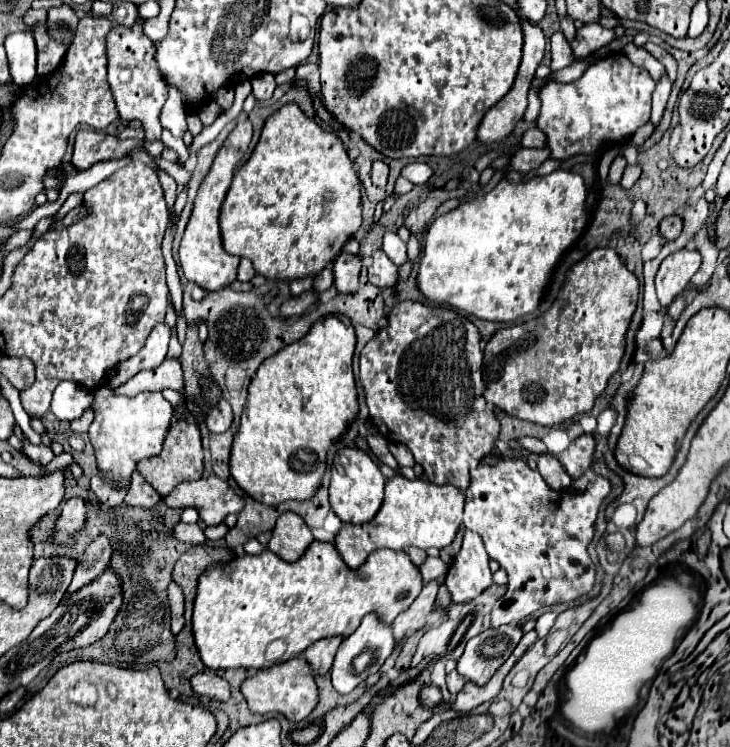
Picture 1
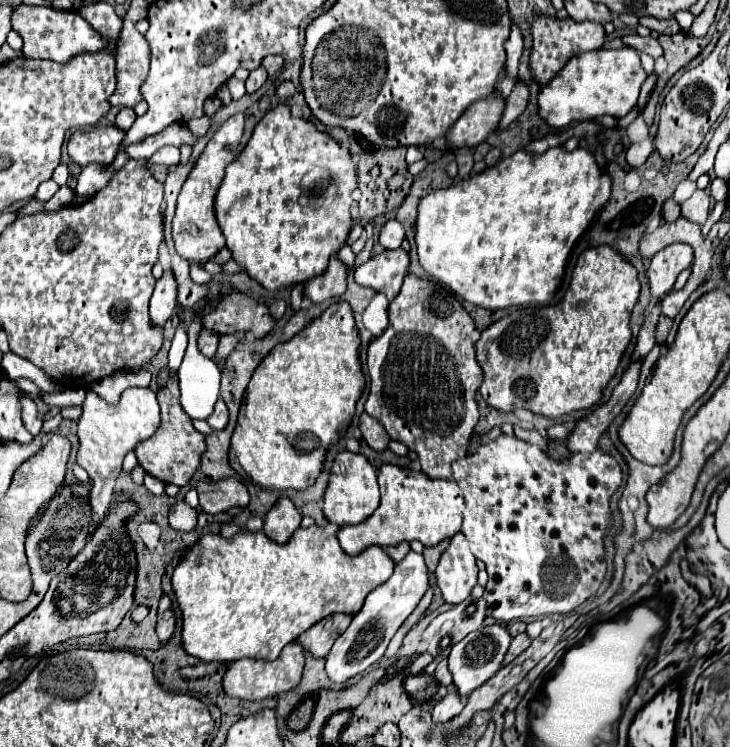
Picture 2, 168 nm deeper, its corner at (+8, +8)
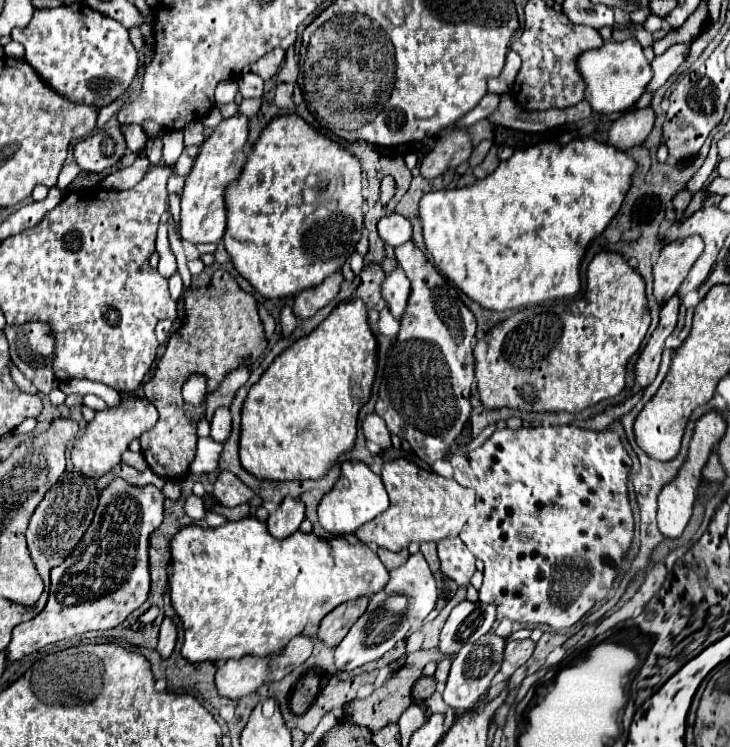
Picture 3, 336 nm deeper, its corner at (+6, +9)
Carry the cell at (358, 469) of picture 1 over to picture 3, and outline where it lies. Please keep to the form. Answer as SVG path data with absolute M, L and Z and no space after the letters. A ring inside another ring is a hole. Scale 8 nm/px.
M345 461L341 465L341 477L335 483L335 487L321 499L317 513L319 523L329 533L355 533L363 523L375 519L379 513L383 513L389 507L387 491L381 483L381 477L373 473L365 463L361 461Z

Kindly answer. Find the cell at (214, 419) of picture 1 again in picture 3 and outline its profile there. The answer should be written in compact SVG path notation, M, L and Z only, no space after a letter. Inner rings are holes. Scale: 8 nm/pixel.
M219 407L211 419L211 437L223 443L231 431L231 413L229 407Z

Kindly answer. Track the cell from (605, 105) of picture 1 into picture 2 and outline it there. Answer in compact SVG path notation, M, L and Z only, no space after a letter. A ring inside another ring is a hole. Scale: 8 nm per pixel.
M633 48L595 50L573 56L563 70L539 92L539 114L547 124L563 128L575 120L591 120L601 114L623 118L639 98L639 90L647 74L641 66L639 54Z

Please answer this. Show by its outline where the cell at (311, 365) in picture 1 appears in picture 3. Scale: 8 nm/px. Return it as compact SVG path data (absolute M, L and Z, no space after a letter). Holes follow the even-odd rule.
M349 299L337 305L335 311L309 335L297 339L285 349L249 389L243 403L239 461L247 473L267 481L303 481L321 479L335 459L349 451L355 443L359 409L371 397L375 379L377 341L367 325L367 307L361 299Z

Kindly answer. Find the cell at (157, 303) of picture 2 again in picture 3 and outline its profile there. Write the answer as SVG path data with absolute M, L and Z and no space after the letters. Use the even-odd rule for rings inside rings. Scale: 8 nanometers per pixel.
M163 217L157 233L157 253L159 253L159 275L165 279L171 279L171 275L177 273L175 255L171 253L169 239L167 239L167 219Z

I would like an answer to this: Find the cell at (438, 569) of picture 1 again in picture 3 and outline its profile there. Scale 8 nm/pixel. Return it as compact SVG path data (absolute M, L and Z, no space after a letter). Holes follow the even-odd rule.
M415 553L401 567L391 571L391 579L383 591L371 601L367 611L349 629L345 639L335 647L335 667L339 671L353 671L365 663L381 659L397 641L405 639L413 621L423 621L437 601L437 585L423 553Z

